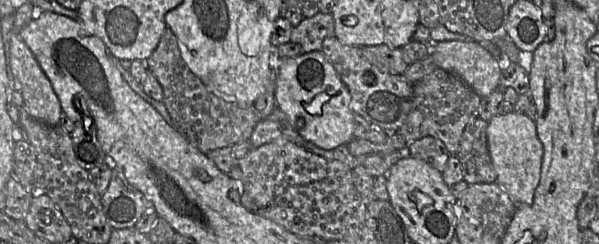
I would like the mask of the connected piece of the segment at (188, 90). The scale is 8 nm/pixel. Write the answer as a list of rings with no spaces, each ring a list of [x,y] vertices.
[[[167,27],[146,63],[147,71],[150,70],[162,86],[163,102],[173,127],[203,154],[250,140],[260,121],[254,105],[241,107],[209,91],[186,64],[179,42],[170,28]]]

